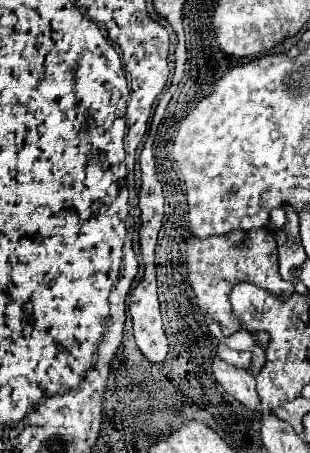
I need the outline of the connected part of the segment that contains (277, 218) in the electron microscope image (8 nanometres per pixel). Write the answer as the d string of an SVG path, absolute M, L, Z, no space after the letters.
M274 208L270 213L270 222L268 227L274 227L273 229L282 229L287 218L282 208Z

